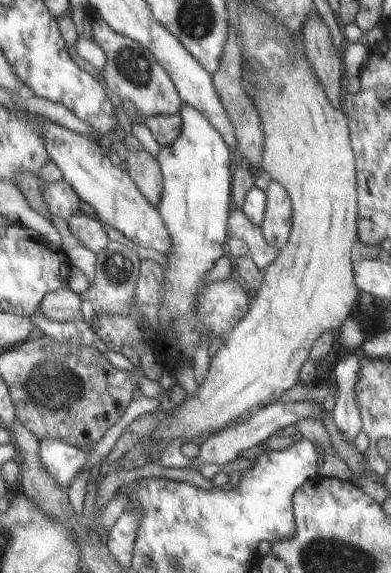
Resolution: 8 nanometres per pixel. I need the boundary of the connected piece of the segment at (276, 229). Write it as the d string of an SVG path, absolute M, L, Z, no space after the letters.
M268 176L269 185L265 190L267 205L264 220L259 226L268 246L282 248L290 238L293 204L283 184Z

